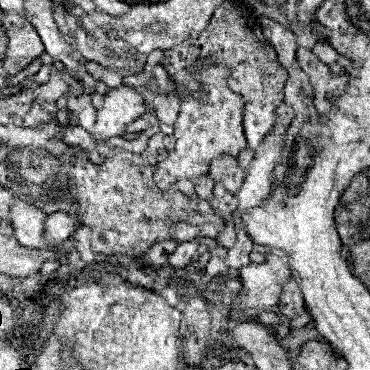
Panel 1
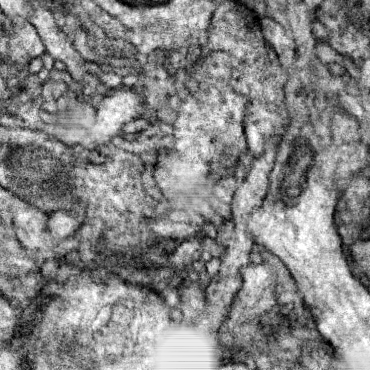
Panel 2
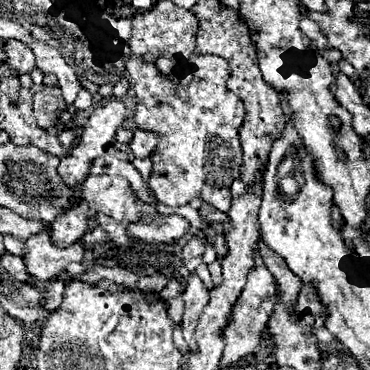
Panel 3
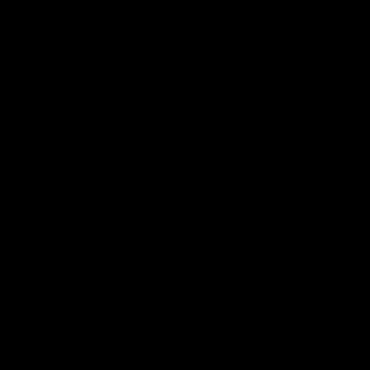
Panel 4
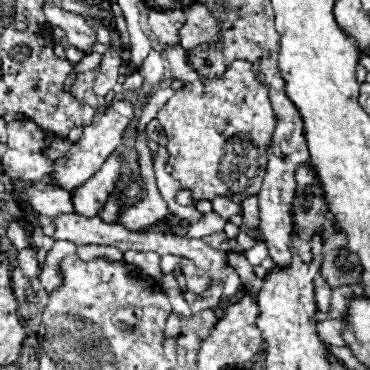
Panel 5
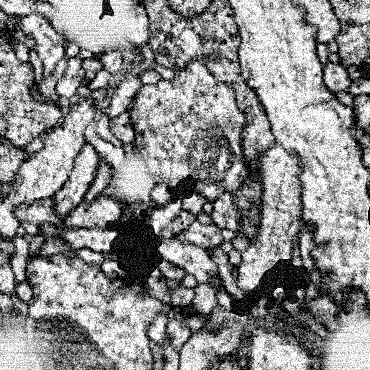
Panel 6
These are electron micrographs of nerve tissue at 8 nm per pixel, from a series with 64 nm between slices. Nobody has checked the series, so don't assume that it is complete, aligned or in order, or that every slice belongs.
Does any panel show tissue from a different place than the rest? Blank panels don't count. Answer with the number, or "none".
none

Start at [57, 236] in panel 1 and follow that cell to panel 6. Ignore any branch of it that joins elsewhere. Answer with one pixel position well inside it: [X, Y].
[71, 196]

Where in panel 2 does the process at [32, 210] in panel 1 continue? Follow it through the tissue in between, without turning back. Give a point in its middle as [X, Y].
[31, 225]

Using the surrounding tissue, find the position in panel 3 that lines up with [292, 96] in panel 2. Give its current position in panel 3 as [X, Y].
[283, 94]

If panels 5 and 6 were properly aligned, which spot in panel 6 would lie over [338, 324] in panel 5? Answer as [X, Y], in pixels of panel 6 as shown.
[321, 305]

